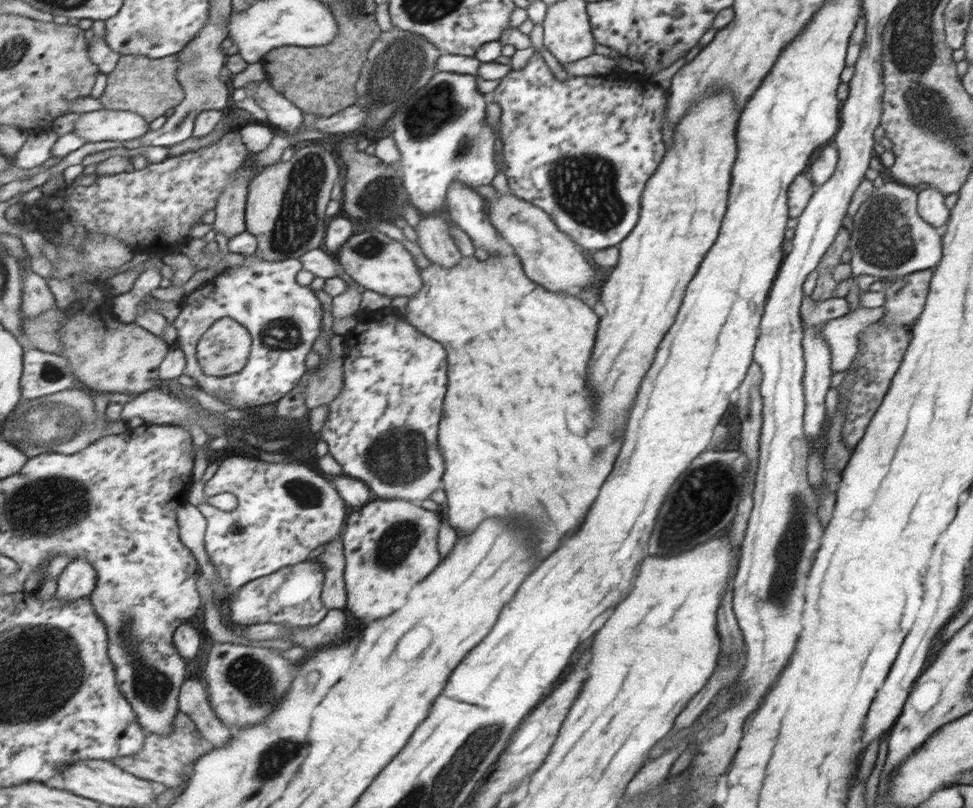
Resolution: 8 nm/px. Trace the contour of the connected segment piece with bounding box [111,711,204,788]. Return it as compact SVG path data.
M181 711L177 713L174 729L170 735L148 733L143 748L136 755L120 756L111 762L139 778L163 783L168 788L177 788L183 782L183 772L187 765L194 764L199 757L203 756L204 753L200 751L202 744L203 738L192 717Z

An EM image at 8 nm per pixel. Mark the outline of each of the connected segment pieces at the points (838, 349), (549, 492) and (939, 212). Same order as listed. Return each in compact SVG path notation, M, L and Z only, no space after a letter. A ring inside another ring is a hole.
M883 307L863 308L828 320L821 329L822 339L830 350L830 369L832 372L846 370L858 350L858 334L870 324L880 320Z
M497 252L496 255L489 255L485 260L479 261L474 256L473 257L461 257L459 256L458 263L455 266L444 267L443 265L430 262L430 265L422 268L420 270L421 276L423 276L423 281L425 282L425 286L417 296L413 296L409 299L409 304L407 304L406 310L406 319L413 325L416 325L421 332L424 332L427 336L433 337L433 340L441 341L441 344L444 344L445 348L449 348L449 396L445 398L445 416L443 416L443 420L441 420L441 434L439 434L439 450L441 456L444 458L445 463L445 474L443 480L444 483L444 492L445 492L445 502L449 507L449 522L450 525L455 528L455 530L461 530L461 532L471 532L483 518L481 516L531 516L529 520L521 520L521 522L527 522L531 528L533 528L533 536L537 536L537 548L541 548L541 560L545 558L545 556L549 556L561 542L565 542L573 532L577 532L577 528L581 526L581 522L583 522L583 516L585 516L585 512L587 512L587 508L591 506L591 500L595 500L595 496L597 496L597 490L599 490L599 486L605 482L605 476L611 472L611 460L615 460L615 454L617 454L617 450L620 449L620 444L613 444L613 448L605 448L605 450L601 450L601 454L597 454L597 444L595 442L591 442L591 440L579 440L579 438L585 438L585 434L587 434L587 428L591 426L591 418L593 418L593 410L589 408L591 404L593 404L593 396L589 394L589 390L585 388L585 368L587 368L587 358L589 358L594 340L595 333L598 326L598 317L593 313L590 307L587 307L581 299L573 296L567 296L567 294L553 294L553 292L547 292L545 288L541 288L540 285L537 285L535 281L531 282L529 278L525 276L523 271L523 266L520 264L519 257L515 254L507 254L503 252Z
M933 187L923 188L916 194L916 210L924 222L938 231L946 224L950 214L944 204L944 195Z

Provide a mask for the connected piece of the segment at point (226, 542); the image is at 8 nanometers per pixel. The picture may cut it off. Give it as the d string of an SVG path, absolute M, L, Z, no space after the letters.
M242 455L225 459L213 476L219 476L221 486L238 500L232 511L221 511L206 502L198 506L207 519L205 546L208 555L216 566L220 579L227 583L230 596L252 580L272 575L286 566L307 561L307 556L313 550L341 537L344 527L347 526L349 504L332 481L326 476L320 476L309 466L297 464L295 461L266 462Z

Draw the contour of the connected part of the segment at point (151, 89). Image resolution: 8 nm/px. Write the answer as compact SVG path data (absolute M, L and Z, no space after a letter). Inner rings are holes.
M179 54L161 59L143 55L122 55L117 68L107 75L107 88L98 99L105 109L136 112L151 124L161 116L167 117L186 97L184 86L178 79L181 63Z

